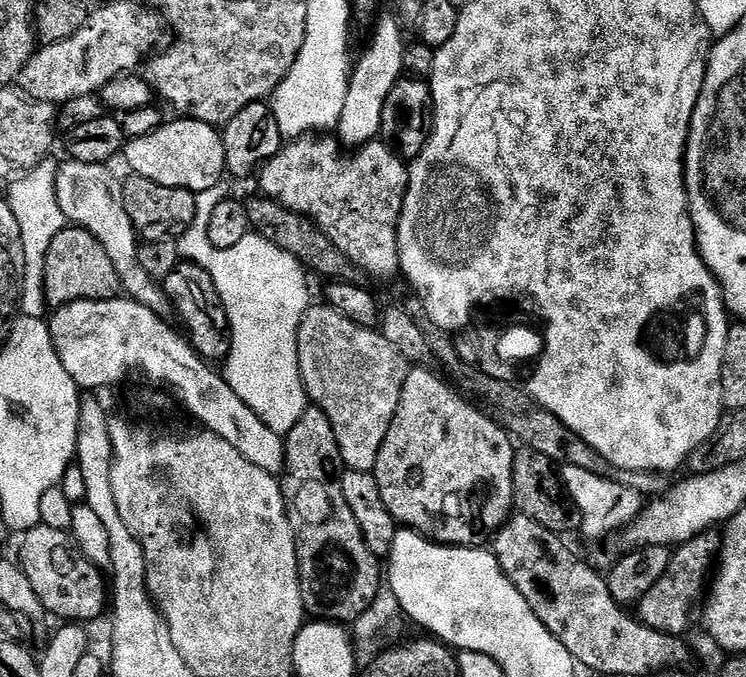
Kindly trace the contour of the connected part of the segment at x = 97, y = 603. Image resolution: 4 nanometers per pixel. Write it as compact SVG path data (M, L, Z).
M40 524L23 533L21 540L24 541L20 544L18 563L26 578L30 578L30 586L34 586L34 594L38 594L45 613L52 615L53 612L64 622L89 622L98 619L103 612L105 615L110 604L105 573L80 553L80 547L68 532Z

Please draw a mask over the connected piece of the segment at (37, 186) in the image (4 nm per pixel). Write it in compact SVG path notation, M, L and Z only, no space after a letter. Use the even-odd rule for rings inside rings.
M43 160L33 172L17 176L7 185L6 199L14 218L18 218L18 230L22 230L22 254L26 254L24 267L24 286L20 289L19 311L30 318L44 320L50 305L44 293L44 275L46 274L46 254L50 254L50 242L66 227L62 206L58 206L56 193L57 161Z

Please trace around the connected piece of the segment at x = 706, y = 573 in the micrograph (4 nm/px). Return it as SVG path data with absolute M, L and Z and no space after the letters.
M709 530L698 534L693 540L679 545L670 558L668 572L650 586L638 605L640 623L658 630L662 634L683 637L684 631L692 624L692 615L697 615L702 601L710 587L710 577L714 572L714 561L719 557L722 536L719 531Z

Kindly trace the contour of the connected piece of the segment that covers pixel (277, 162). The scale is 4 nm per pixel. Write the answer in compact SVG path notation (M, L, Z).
M309 134L293 139L291 142L285 143L280 149L280 153L274 158L270 158L268 163L260 169L258 173L258 181L260 180L259 191L267 196L270 200L278 200L281 204L285 204L290 210L294 210L298 214L308 216L322 230L322 234L326 234L326 238L330 238L330 242L334 242L334 246L338 246L338 250L342 250L342 254L346 254L346 258L350 258L350 262L360 269L365 277L373 276L376 280L392 280L401 275L400 255L398 254L398 222L402 214L402 206L406 198L408 190L408 169L409 165L387 144L383 142L373 142L357 147L351 154L353 156L343 156L342 145L335 135L332 134Z

